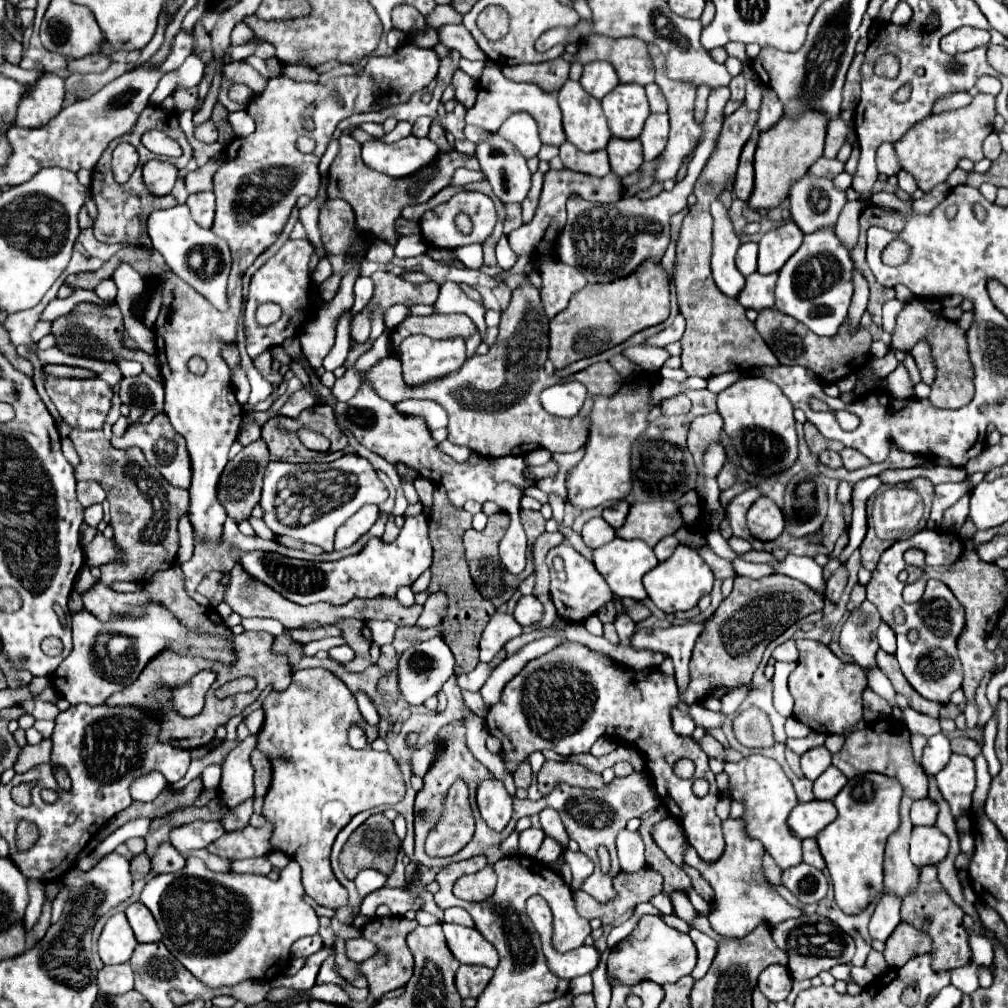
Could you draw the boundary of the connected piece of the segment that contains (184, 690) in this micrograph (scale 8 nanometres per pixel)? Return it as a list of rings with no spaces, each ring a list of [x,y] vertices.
[[[201,670],[187,684],[171,690],[171,704],[179,716],[197,716],[203,710],[203,696],[215,682],[217,674],[213,670]]]

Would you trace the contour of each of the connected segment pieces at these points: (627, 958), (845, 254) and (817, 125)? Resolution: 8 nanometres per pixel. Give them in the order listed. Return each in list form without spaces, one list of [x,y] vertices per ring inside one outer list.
[[[641,916],[635,930],[619,942],[607,960],[607,978],[619,980],[625,986],[633,986],[643,980],[651,980],[659,986],[675,984],[679,978],[691,974],[697,964],[697,948],[689,934],[669,928],[659,916]]]
[[[825,226],[807,234],[795,256],[779,270],[775,308],[805,324],[817,336],[835,336],[847,318],[853,290],[853,260],[849,250],[837,238],[835,226]]]
[[[807,110],[803,116],[783,116],[775,126],[761,132],[755,152],[755,190],[747,202],[751,210],[777,208],[787,198],[787,188],[793,180],[807,174],[811,164],[823,156],[823,144],[829,118],[821,110]]]

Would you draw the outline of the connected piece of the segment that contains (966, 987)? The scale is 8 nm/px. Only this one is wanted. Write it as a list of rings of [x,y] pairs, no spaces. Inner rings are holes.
[[[973,962],[967,968],[957,968],[955,972],[951,972],[951,984],[955,988],[959,988],[963,994],[971,994],[975,992],[975,988],[979,988],[977,982],[977,968]]]

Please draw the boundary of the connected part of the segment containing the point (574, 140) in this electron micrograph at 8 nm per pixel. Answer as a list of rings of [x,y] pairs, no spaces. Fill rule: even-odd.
[[[567,80],[559,90],[559,108],[563,112],[563,130],[567,140],[581,152],[597,152],[607,146],[611,132],[601,110],[601,102],[587,94],[575,80]]]

